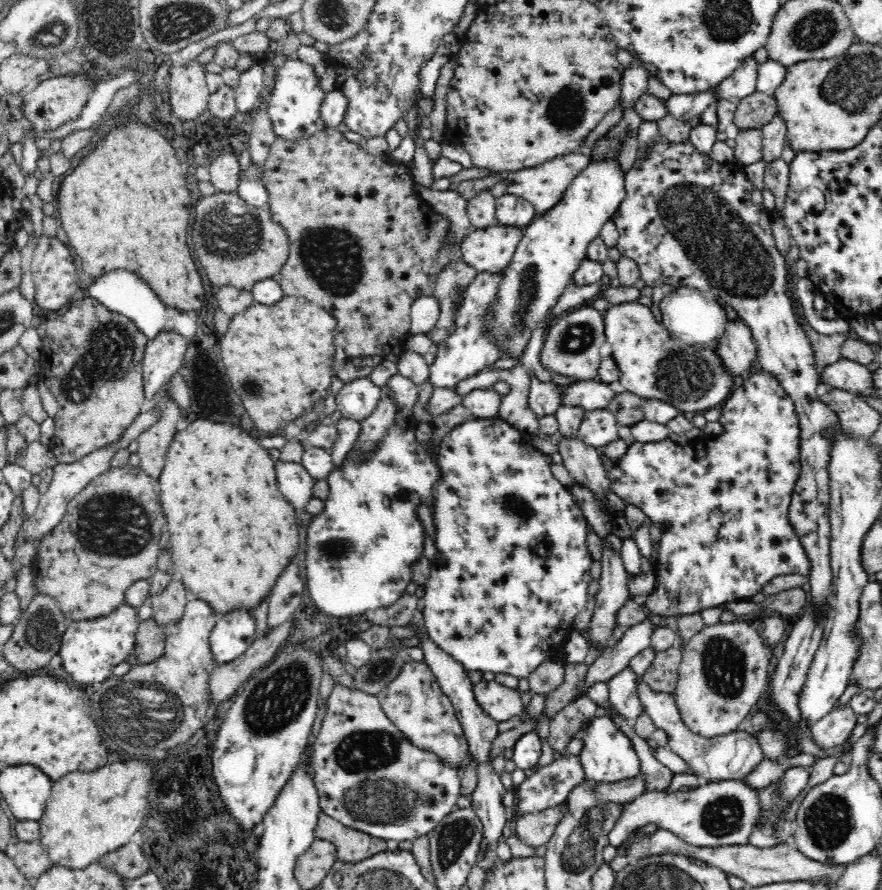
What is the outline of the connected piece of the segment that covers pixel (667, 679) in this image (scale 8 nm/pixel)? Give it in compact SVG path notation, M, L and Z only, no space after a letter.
M672 646L666 650L656 651L654 660L643 675L644 682L654 692L673 694L678 681L678 670L681 661L681 650Z

